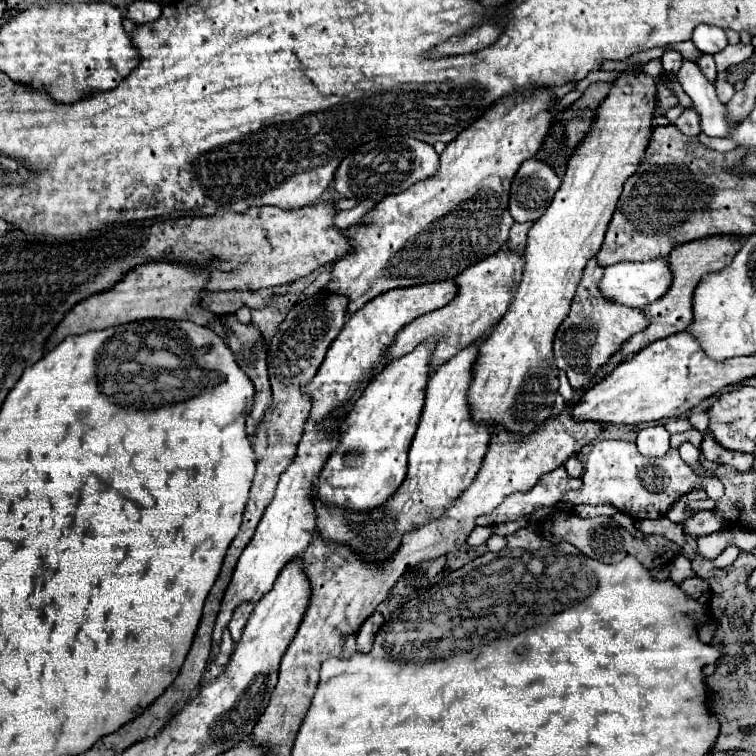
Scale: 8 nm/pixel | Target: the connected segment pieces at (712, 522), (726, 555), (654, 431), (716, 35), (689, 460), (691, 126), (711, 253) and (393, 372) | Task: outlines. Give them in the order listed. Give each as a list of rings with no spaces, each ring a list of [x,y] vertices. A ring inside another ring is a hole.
[[[700,511],[696,513],[694,517],[690,517],[688,521],[682,523],[684,527],[684,533],[690,533],[694,537],[700,537],[700,535],[706,535],[706,533],[714,533],[714,531],[722,531],[722,529],[728,529],[728,521],[712,511]]]
[[[730,545],[731,547],[727,547],[715,560],[714,560],[714,564],[716,565],[716,567],[718,568],[724,568],[730,564],[732,564],[732,562],[734,562],[739,553],[740,550],[737,547],[732,547],[735,545]]]
[[[650,425],[638,433],[638,451],[648,457],[662,457],[670,449],[670,433],[664,425]]]
[[[698,25],[698,27],[694,29],[692,41],[694,41],[694,45],[696,45],[702,53],[710,53],[710,55],[722,51],[722,49],[728,45],[728,39],[726,39],[724,29],[714,27],[714,25]]]
[[[689,442],[683,443],[679,447],[679,453],[682,459],[691,467],[694,468],[699,462],[700,458],[700,449],[696,448],[692,444],[688,444]]]
[[[686,109],[674,123],[684,135],[700,135],[700,117],[694,109]]]
[[[714,235],[714,237],[708,237],[708,239],[696,239],[696,241],[690,241],[690,243],[684,243],[684,245],[674,247],[672,253],[670,253],[670,267],[672,267],[672,273],[674,273],[672,287],[670,287],[670,291],[668,291],[664,297],[660,297],[658,301],[650,303],[650,305],[644,309],[646,315],[650,317],[650,325],[648,325],[644,331],[636,333],[628,343],[624,343],[622,349],[620,349],[620,353],[616,353],[616,355],[612,357],[612,361],[610,361],[608,365],[604,365],[604,369],[600,369],[598,377],[594,377],[592,383],[590,383],[588,387],[584,387],[584,389],[590,389],[592,385],[596,385],[596,383],[598,383],[600,379],[604,379],[616,365],[620,365],[626,357],[638,353],[638,351],[644,349],[646,345],[650,345],[650,343],[654,343],[654,341],[658,341],[658,339],[666,339],[666,337],[670,337],[670,335],[674,335],[674,333],[686,331],[686,329],[690,327],[690,323],[692,323],[692,317],[694,317],[694,315],[692,315],[692,295],[694,295],[694,289],[696,289],[696,285],[700,283],[702,275],[704,275],[704,273],[712,273],[712,271],[720,271],[720,269],[724,269],[728,263],[732,263],[732,257],[740,251],[742,241],[744,241],[744,237],[736,237],[736,235]]]
[[[430,337],[412,353],[390,361],[364,387],[360,399],[352,405],[348,421],[340,423],[340,445],[328,457],[320,471],[318,493],[326,505],[344,505],[366,511],[382,505],[404,481],[408,447],[416,433],[426,385],[430,379],[430,357],[436,337]]]

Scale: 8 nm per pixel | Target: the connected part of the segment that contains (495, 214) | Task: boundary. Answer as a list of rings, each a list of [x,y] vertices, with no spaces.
[[[548,87],[534,89],[532,93],[514,93],[496,101],[492,109],[446,145],[440,155],[440,169],[434,177],[412,185],[408,191],[384,197],[364,215],[360,223],[344,229],[344,235],[352,241],[352,249],[334,263],[332,279],[324,291],[346,295],[346,313],[350,315],[386,291],[454,279],[470,265],[500,251],[502,245],[508,243],[508,231],[514,223],[508,211],[512,179],[522,161],[534,157],[542,149],[550,125],[554,123],[554,115],[550,111],[556,103],[558,99],[550,95]]]

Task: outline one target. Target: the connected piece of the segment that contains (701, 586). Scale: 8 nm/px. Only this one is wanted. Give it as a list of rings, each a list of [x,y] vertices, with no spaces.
[[[700,577],[684,579],[680,587],[682,587],[682,591],[684,591],[684,593],[688,593],[688,595],[690,595],[690,597],[694,597],[694,599],[698,599],[704,591],[708,591],[708,583],[706,583],[704,579],[700,579]]]

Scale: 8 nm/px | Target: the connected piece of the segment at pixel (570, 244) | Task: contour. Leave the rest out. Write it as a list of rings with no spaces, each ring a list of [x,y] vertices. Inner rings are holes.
[[[640,67],[620,71],[612,81],[608,97],[600,103],[592,133],[572,153],[554,201],[528,231],[526,267],[508,311],[484,339],[484,345],[480,345],[472,389],[468,389],[474,421],[490,425],[490,429],[502,427],[508,433],[512,431],[514,437],[524,437],[552,415],[560,385],[552,353],[554,335],[570,313],[584,265],[600,251],[624,181],[644,161],[654,129],[654,107],[656,79],[642,73]]]

